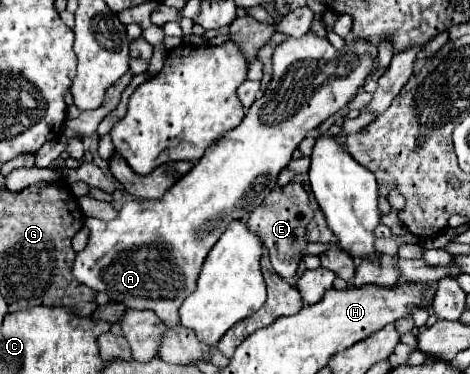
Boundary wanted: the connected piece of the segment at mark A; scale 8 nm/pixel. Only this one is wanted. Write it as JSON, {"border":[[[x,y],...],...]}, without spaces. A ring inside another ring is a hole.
{"border":[[[310,32],[304,34],[304,36],[300,36],[300,38],[288,38],[288,40],[284,40],[282,44],[278,44],[276,50],[274,50],[272,62],[274,62],[274,76],[272,76],[270,88],[250,106],[250,110],[248,110],[248,114],[244,116],[244,120],[240,122],[240,126],[236,126],[234,130],[226,132],[220,140],[216,140],[216,142],[206,150],[206,154],[194,164],[194,168],[192,168],[186,176],[182,176],[182,180],[178,180],[178,184],[174,184],[160,200],[134,200],[134,202],[126,202],[126,204],[118,210],[118,216],[116,216],[114,220],[110,220],[110,222],[98,222],[98,226],[94,226],[94,230],[92,230],[92,234],[90,234],[90,238],[88,238],[86,248],[76,254],[76,260],[74,260],[74,266],[72,266],[72,276],[74,276],[80,284],[84,284],[84,286],[88,286],[88,288],[92,288],[92,290],[96,290],[96,292],[106,292],[106,294],[110,294],[110,300],[112,300],[112,302],[124,304],[126,308],[152,310],[152,312],[158,314],[158,318],[160,318],[166,326],[178,324],[178,322],[180,322],[180,320],[178,320],[178,308],[180,308],[182,300],[194,290],[194,284],[196,284],[196,278],[198,278],[200,266],[202,266],[206,254],[210,252],[210,248],[216,244],[218,236],[226,230],[226,224],[230,224],[232,220],[246,220],[246,216],[248,216],[248,214],[270,194],[270,190],[276,186],[276,180],[278,180],[280,170],[290,162],[292,152],[294,152],[296,146],[306,138],[306,134],[308,134],[310,130],[314,130],[316,126],[320,126],[328,116],[332,116],[334,112],[338,112],[342,106],[346,106],[346,104],[354,98],[356,90],[364,84],[364,78],[366,78],[366,76],[376,68],[376,64],[378,64],[376,60],[370,60],[370,58],[368,58],[366,48],[364,48],[364,40],[356,40],[356,38],[348,36],[348,38],[346,38],[346,48],[344,48],[344,50],[336,50],[326,38],[314,36],[314,34],[310,34]]]}

